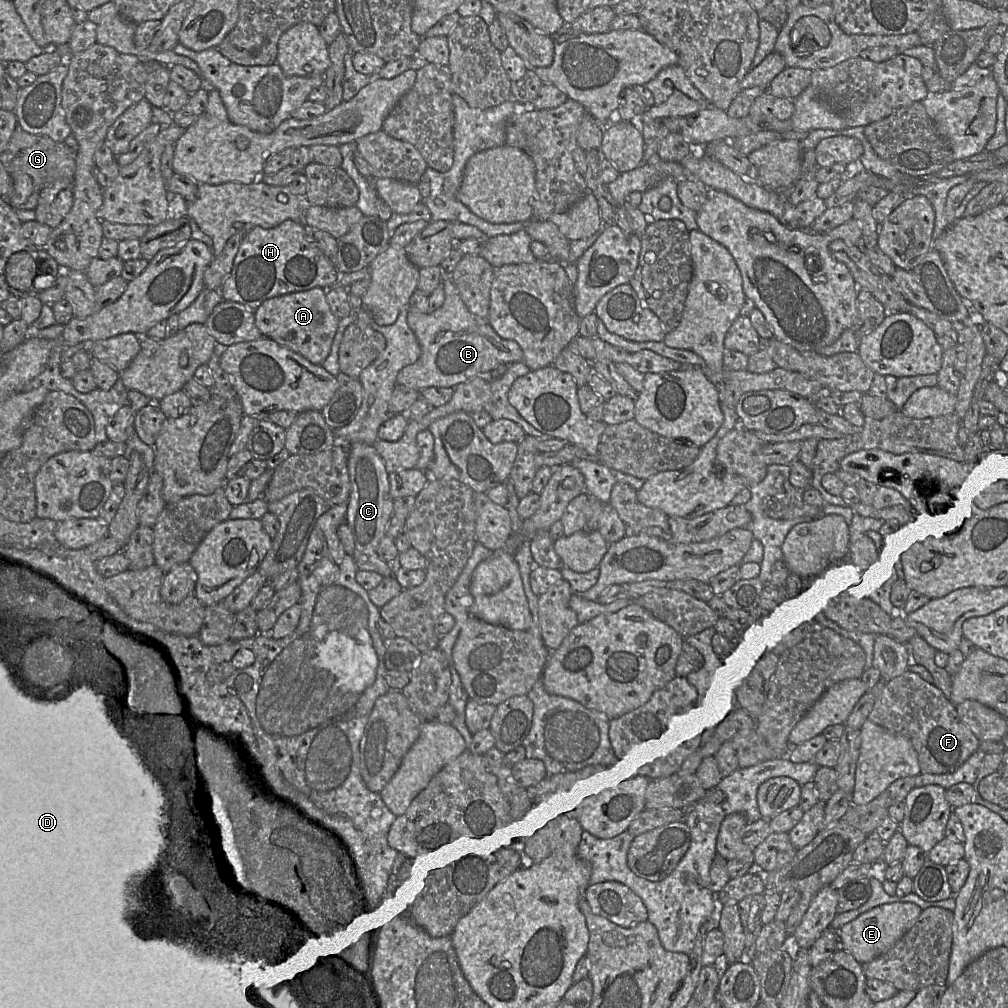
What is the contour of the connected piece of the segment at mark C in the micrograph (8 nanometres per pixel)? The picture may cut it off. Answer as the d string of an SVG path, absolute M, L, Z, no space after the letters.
M357 442L348 447L347 461L351 492L348 499L346 523L355 541L353 559L358 570L377 572L383 577L392 576L394 575L393 565L383 561L377 552L381 539L387 535L395 500L390 494L389 473L384 460L373 445Z

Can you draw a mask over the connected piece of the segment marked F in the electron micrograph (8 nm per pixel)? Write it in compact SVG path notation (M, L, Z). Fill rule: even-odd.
M909 666L900 676L891 679L881 677L873 688L873 695L874 703L867 718L910 740L922 774L954 772L979 749L980 741L961 721L955 705L934 684L911 671Z

